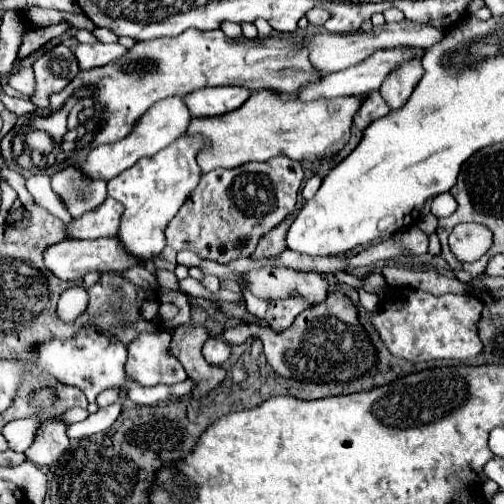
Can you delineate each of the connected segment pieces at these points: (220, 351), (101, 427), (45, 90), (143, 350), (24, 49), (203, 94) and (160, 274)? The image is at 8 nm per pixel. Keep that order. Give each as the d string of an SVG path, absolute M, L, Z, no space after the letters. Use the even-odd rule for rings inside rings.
M208 339L202 351L204 351L204 359L210 365L222 365L230 357L230 345L224 343L222 339Z
M120 387L120 393L118 393L118 401L104 407L104 409L98 409L94 415L90 415L86 421L80 421L80 423L72 423L68 425L68 437L72 439L82 439L82 437L88 437L88 435L94 435L94 433L100 433L100 431L106 431L110 429L110 425L116 421L116 417L120 415L122 411L122 403L126 401L126 387Z
M58 45L52 51L44 53L34 63L36 91L32 95L34 105L46 109L50 105L50 95L62 91L78 75L78 59L66 45Z
M168 331L140 333L128 345L126 379L138 385L152 387L158 383L174 385L186 379L186 371L168 351L171 336Z
M60 21L58 25L50 25L50 27L36 27L36 25L28 23L24 37L22 37L22 45L18 49L18 59L26 59L28 55L32 55L40 47L44 47L50 39L66 33L68 29L70 29L70 23L66 23L66 21Z
M214 87L214 89L198 89L184 97L190 113L194 117L216 117L238 109L252 95L246 87Z
M158 269L154 275L156 275L156 281L158 281L158 287L160 287L160 289L180 291L180 293L184 293L184 295L186 295L186 291L182 291L182 289L180 289L178 279L176 279L176 275L174 275L170 269Z

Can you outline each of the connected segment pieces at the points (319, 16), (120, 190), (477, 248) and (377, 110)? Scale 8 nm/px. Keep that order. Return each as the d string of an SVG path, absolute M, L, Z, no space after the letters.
M311 9L306 13L306 17L312 25L324 25L324 21L330 18L330 13L323 9Z
M182 135L170 147L158 151L154 157L138 161L134 167L110 179L108 195L124 205L118 239L140 261L148 261L160 255L162 249L166 247L166 239L164 239L166 225L200 183L202 169L196 163L196 155L208 145L210 141L202 135Z
M460 223L454 227L454 237L450 237L450 249L462 263L478 261L490 247L492 233L478 223Z
M374 91L374 93L370 93L370 95L364 99L362 107L360 107L358 113L354 115L354 127L356 127L358 131L364 131L372 121L376 121L376 119L380 119L380 117L386 117L386 113L390 113L386 101L382 101L382 95L380 95L378 91Z

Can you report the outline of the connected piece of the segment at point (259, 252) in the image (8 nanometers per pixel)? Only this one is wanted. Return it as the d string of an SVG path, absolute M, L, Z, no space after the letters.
M292 217L282 221L282 225L278 229L272 229L270 233L266 233L266 237L262 237L256 251L250 255L250 259L276 259L286 249L284 237L286 237L290 223L292 223Z

